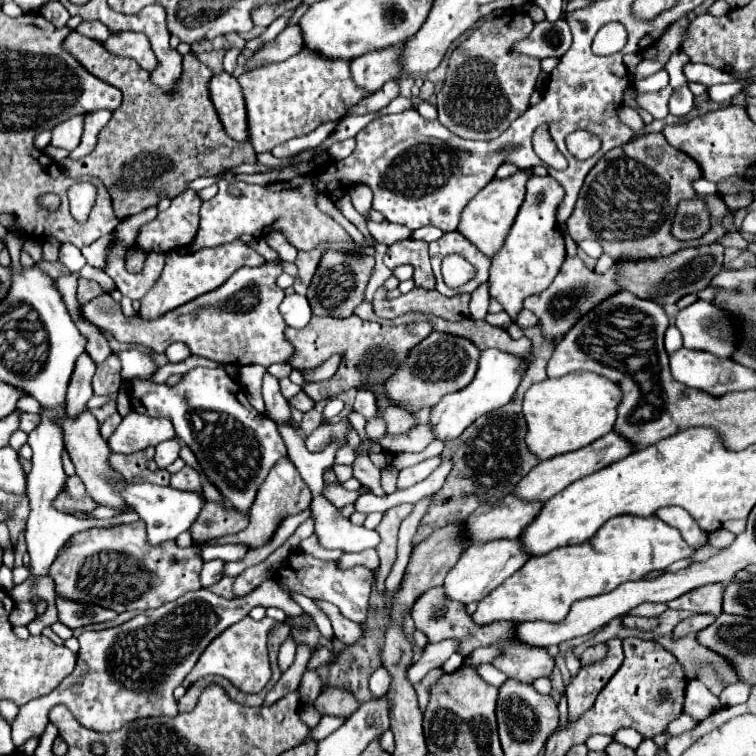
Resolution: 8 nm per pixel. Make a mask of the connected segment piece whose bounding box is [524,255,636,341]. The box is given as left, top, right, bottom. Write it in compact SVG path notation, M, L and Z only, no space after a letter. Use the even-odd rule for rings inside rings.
M566 255L554 283L550 283L550 287L544 289L542 293L524 299L524 307L530 309L538 317L538 325L542 329L542 335L548 341L558 341L558 339L562 339L564 333L568 333L578 323L580 317L584 317L588 311L596 309L596 305L600 305L604 297L616 295L616 291L624 291L618 285L620 267L624 263L636 263L636 261L628 259L628 257L620 257L614 261L614 265L606 273L596 273L596 271L588 269L578 255L574 255L574 257Z

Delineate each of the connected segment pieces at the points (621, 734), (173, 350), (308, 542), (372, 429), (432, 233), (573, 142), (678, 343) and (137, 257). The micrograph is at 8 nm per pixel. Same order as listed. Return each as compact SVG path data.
M620 729L616 735L614 735L614 741L620 741L622 745L628 745L630 749L638 749L638 745L642 743L642 735L634 729Z
M172 343L166 349L166 355L168 355L170 363L180 363L180 361L184 361L190 355L190 351L188 351L188 347L184 343Z
M315 534L303 540L299 545L299 550L325 561L336 561L344 554L343 551L338 549L328 550L322 547Z
M378 411L378 417L376 417L376 419L372 419L370 423L366 423L366 431L368 431L370 437L382 437L382 435L384 435L384 431L386 431L386 423L384 423L380 411Z
M424 227L424 229L416 229L412 233L412 239L420 239L420 241L438 241L444 235L444 231L440 231L438 227Z
M577 130L566 137L569 152L576 158L585 160L594 155L601 146L597 136L585 130Z
M670 325L670 327L668 327L664 343L666 343L666 351L668 351L668 353L676 351L678 347L682 347L682 335L680 335L680 331L678 331L674 325Z
M132 247L128 251L128 255L126 255L126 267L128 267L128 271L140 273L142 265L144 265L144 259L146 259L146 253L140 251L140 249L136 249L136 247Z

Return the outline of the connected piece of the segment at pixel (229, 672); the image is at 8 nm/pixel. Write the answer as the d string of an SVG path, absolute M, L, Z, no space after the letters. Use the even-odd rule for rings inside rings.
M244 617L240 623L234 623L224 631L224 635L218 635L210 645L208 651L198 659L196 667L190 671L190 675L184 679L184 687L190 687L196 679L206 675L220 675L226 677L236 689L244 693L258 693L266 687L270 679L270 667L268 667L268 631L276 625L274 619L264 617L260 621L254 621L252 617Z

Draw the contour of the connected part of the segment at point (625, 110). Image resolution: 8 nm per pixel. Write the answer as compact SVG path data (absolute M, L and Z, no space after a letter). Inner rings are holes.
M620 107L620 119L626 123L626 125L630 125L632 129L638 129L638 127L644 127L644 121L642 121L642 117L638 115L638 111L636 109L632 109L632 107Z

